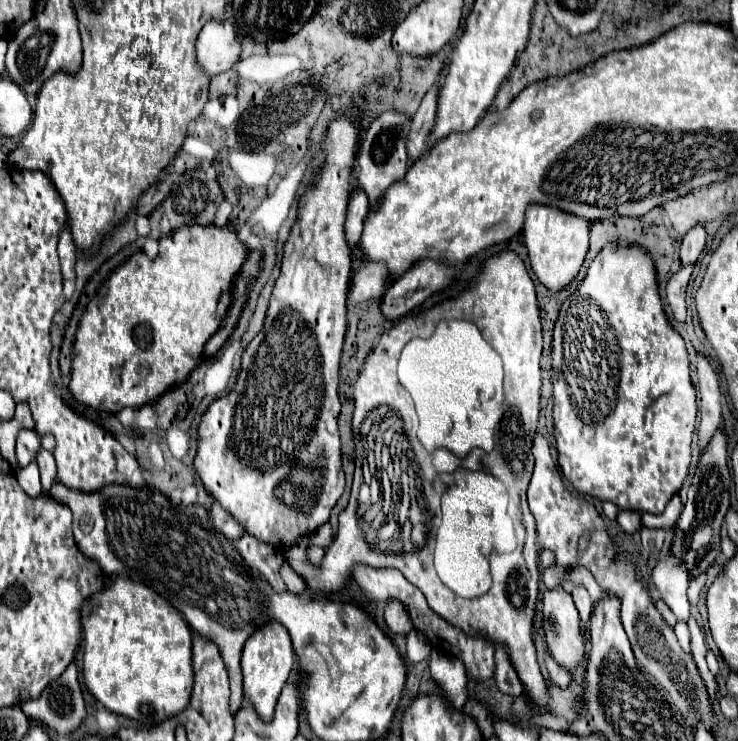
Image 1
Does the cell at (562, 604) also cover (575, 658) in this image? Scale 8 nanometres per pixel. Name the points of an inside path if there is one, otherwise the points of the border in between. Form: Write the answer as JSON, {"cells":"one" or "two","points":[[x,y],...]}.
{"cells":"one","points":[[565,631]]}

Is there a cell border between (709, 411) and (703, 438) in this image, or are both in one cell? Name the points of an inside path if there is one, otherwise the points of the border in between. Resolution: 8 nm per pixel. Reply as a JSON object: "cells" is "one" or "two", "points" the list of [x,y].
{"cells":"one","points":[[706,425]]}

